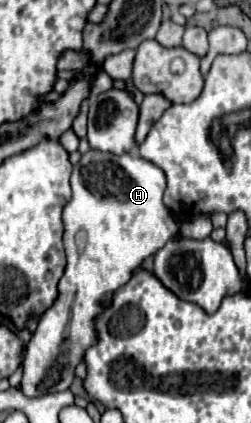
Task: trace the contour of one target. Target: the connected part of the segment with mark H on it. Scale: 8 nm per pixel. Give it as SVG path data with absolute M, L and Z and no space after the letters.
M88 150L86 154L82 154L72 172L72 200L64 208L64 246L68 264L58 284L60 296L56 304L48 312L44 312L36 332L30 338L22 376L24 396L34 398L70 388L76 364L84 360L84 350L96 342L94 318L100 314L102 306L110 302L112 294L130 280L130 276L136 268L140 268L146 256L156 254L172 236L178 234L178 218L172 216L172 212L168 212L168 208L164 206L162 192L164 172L160 172L156 164L148 164L148 160L140 160L140 156L114 156L98 150Z

